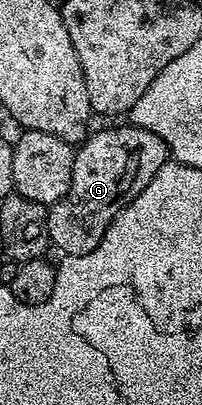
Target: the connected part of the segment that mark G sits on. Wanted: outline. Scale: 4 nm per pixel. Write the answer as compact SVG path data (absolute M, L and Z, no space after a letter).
M125 122L121 128L93 131L75 149L72 158L70 190L48 208L48 239L61 248L64 256L92 252L114 222L114 218L154 178L163 164L169 163L166 142L150 130Z

